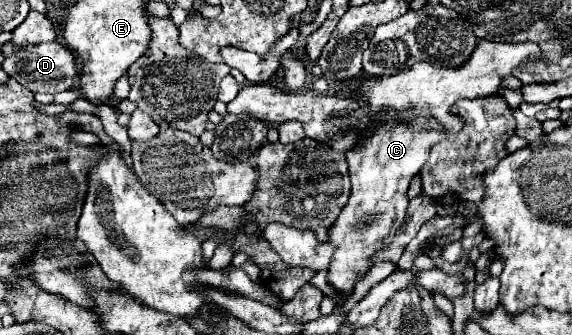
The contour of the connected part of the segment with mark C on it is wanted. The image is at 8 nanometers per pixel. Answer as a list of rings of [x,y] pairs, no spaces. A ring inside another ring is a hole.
[[[478,39],[470,59],[460,67],[432,67],[420,61],[396,75],[358,79],[358,89],[352,89],[348,97],[356,99],[362,107],[368,107],[374,117],[382,113],[388,115],[388,119],[382,119],[382,123],[376,121],[374,129],[370,131],[372,135],[358,139],[358,145],[346,153],[352,191],[346,207],[328,233],[328,241],[336,245],[328,281],[336,289],[350,295],[354,283],[370,269],[368,257],[388,243],[388,239],[392,239],[396,233],[396,227],[402,225],[408,209],[408,185],[412,177],[422,169],[424,161],[428,161],[430,149],[436,143],[452,139],[464,127],[464,119],[450,111],[454,103],[458,99],[498,93],[504,77],[512,77],[514,71],[522,71],[528,61],[540,61],[542,57],[540,47],[530,41],[494,43],[488,39]],[[432,119],[442,125],[442,131],[430,129]],[[360,221],[364,221],[366,227],[352,229]]]

